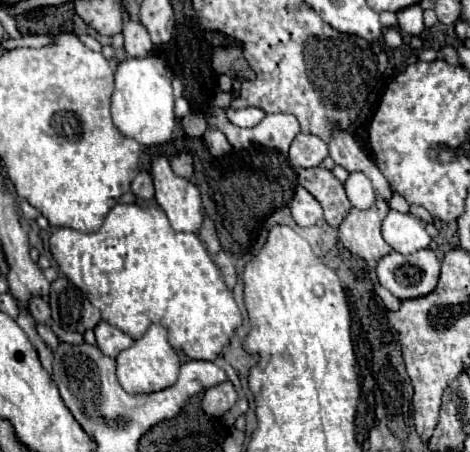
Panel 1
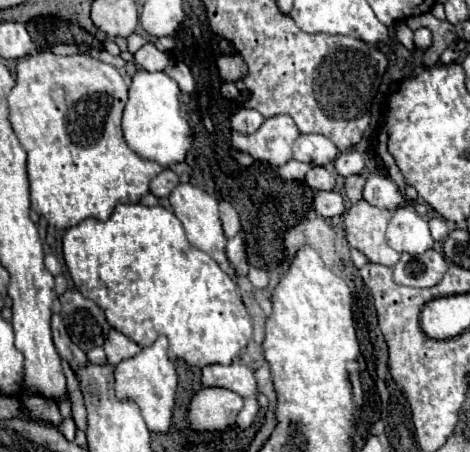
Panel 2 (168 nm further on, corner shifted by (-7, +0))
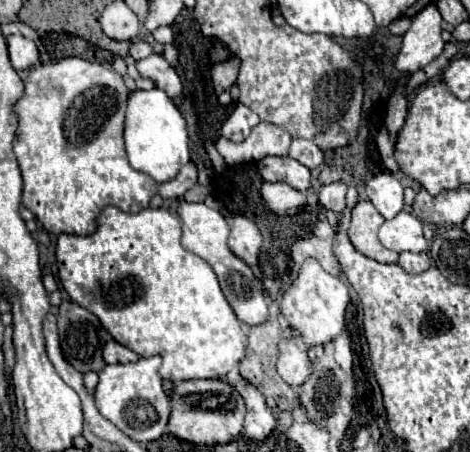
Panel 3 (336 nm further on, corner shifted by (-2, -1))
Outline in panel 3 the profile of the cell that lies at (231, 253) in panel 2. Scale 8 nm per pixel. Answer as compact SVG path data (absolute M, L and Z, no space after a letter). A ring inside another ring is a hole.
M229 215L227 221L231 227L231 235L229 235L231 251L255 267L261 255L261 245L263 245L263 237L257 225L243 215Z

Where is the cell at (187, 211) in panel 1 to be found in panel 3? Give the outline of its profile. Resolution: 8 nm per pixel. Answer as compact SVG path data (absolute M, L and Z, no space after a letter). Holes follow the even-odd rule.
M181 201L179 205L179 217L183 221L183 247L195 255L199 255L201 259L205 259L215 275L219 277L219 285L221 291L227 299L227 303L231 305L235 317L249 325L261 325L269 319L269 305L267 305L267 293L263 289L261 279L253 273L251 265L247 265L243 259L235 257L235 253L231 253L229 245L227 245L227 237L229 237L229 225L223 219L223 215L215 209L209 209L203 203L187 203Z

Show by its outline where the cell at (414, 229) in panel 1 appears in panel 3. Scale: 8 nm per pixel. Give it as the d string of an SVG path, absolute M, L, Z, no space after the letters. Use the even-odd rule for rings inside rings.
M401 211L393 219L385 221L379 229L379 241L391 251L427 251L423 237L423 223L409 211Z

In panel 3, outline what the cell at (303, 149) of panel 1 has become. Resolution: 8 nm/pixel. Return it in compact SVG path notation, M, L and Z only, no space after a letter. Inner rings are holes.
M293 139L289 155L309 169L317 169L319 165L323 165L323 151L309 139Z

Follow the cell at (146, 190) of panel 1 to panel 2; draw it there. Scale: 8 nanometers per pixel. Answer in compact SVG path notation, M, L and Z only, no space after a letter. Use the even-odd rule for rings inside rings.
M164 170L160 172L152 184L150 184L150 192L156 196L156 198L168 198L168 194L172 192L172 188L178 184L178 176L172 172L172 170Z

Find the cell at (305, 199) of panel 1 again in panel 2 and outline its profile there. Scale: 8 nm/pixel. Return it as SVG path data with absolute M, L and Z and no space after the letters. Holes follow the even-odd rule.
M316 192L314 212L324 218L338 216L344 212L344 200L338 192Z

